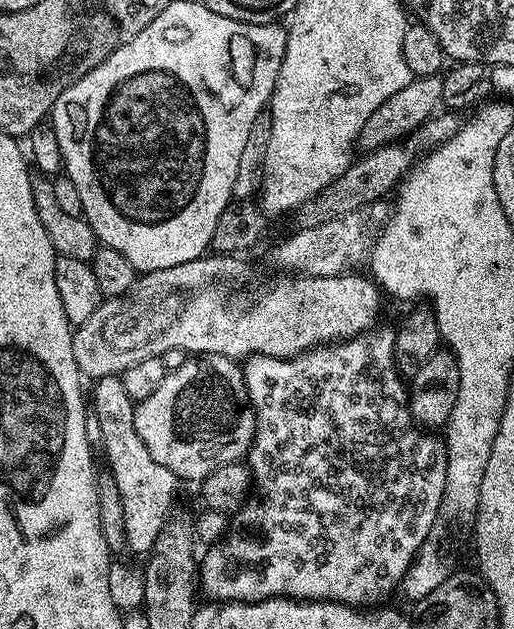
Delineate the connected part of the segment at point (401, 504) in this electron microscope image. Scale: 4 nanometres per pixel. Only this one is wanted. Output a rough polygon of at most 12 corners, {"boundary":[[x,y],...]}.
{"boundary":[[396,335],[253,354],[260,498],[213,603],[376,608],[437,529],[446,448]]}

